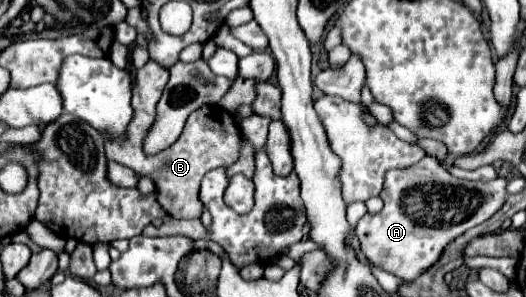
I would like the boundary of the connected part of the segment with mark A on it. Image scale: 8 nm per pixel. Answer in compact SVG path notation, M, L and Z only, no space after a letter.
M430 155L414 167L392 169L386 173L386 185L380 193L384 199L382 213L364 215L356 227L362 251L374 265L412 281L440 259L448 243L502 209L506 203L506 185L508 179L504 177L496 177L494 181L456 181L456 177Z

